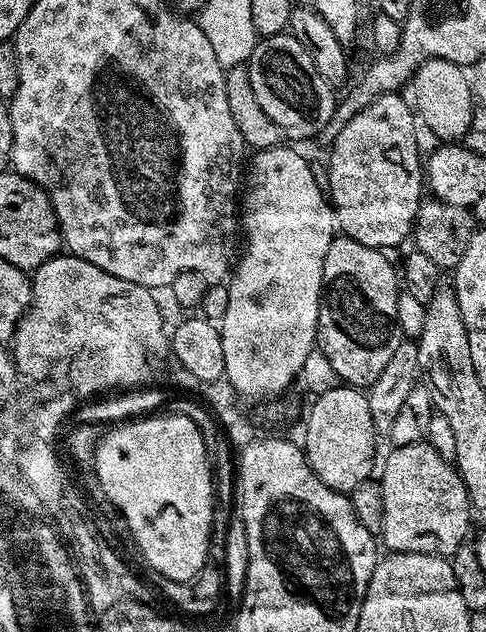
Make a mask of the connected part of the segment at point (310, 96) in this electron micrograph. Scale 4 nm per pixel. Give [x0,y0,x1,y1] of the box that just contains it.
[248,33,335,140]

